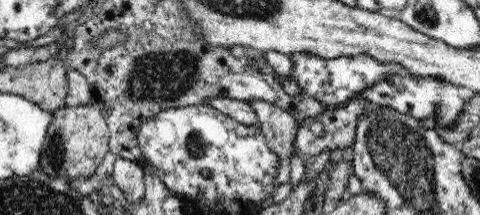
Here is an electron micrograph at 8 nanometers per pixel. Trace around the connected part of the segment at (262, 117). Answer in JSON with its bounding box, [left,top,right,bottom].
[248,99,300,185]

